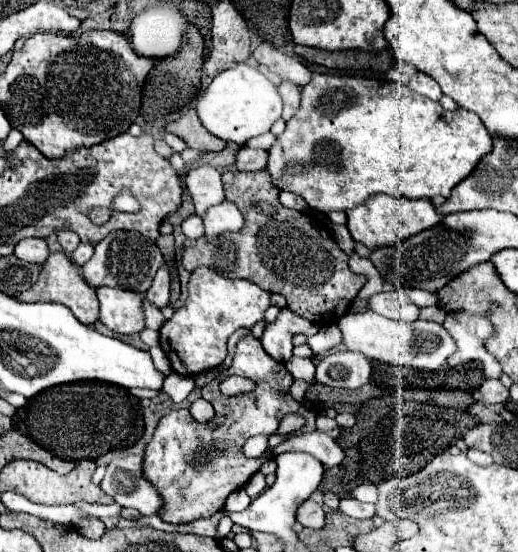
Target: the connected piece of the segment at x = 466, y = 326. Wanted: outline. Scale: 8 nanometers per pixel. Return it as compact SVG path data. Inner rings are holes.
M452 312L446 314L442 326L450 332L452 340L456 342L456 352L448 358L448 366L458 366L470 360L480 360L484 364L484 370L496 366L496 360L484 348L488 334L492 334L492 324L486 316Z

